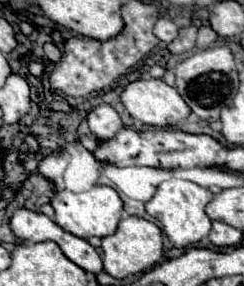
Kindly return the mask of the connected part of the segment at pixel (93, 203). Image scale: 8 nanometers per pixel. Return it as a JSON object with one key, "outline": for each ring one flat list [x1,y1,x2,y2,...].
{"outline":[[93,186,91,190,85,190,79,194,61,190,53,196,51,206,55,208,55,222,63,230,67,230,79,238,85,238,85,240,91,236,99,236,99,238,111,236,117,230,117,224,123,214,123,202,111,186]]}

